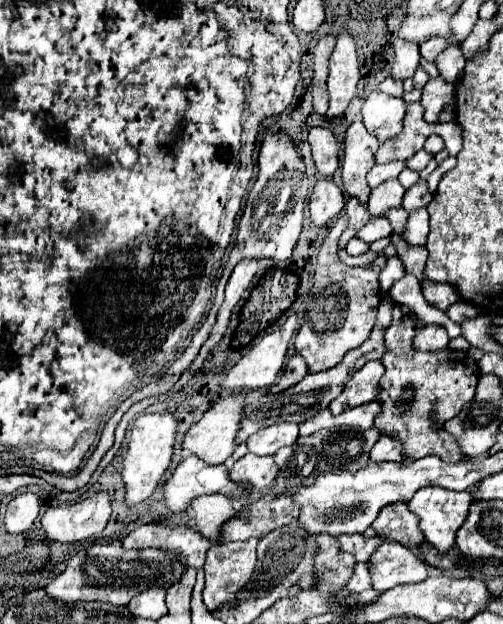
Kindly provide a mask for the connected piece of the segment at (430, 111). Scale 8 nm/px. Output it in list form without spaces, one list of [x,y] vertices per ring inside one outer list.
[[[430,78],[422,90],[422,104],[424,104],[424,120],[428,124],[438,124],[438,116],[442,108],[452,102],[454,98],[454,84],[448,84],[444,78]]]

